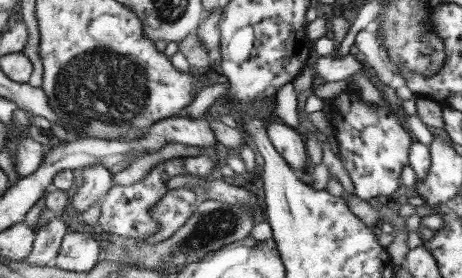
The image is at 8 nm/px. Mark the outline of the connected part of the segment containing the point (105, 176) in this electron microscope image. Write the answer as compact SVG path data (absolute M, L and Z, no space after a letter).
M99 164L83 169L83 184L72 199L73 209L77 215L97 202L103 194L107 196L109 189L113 187L113 175L107 167Z

